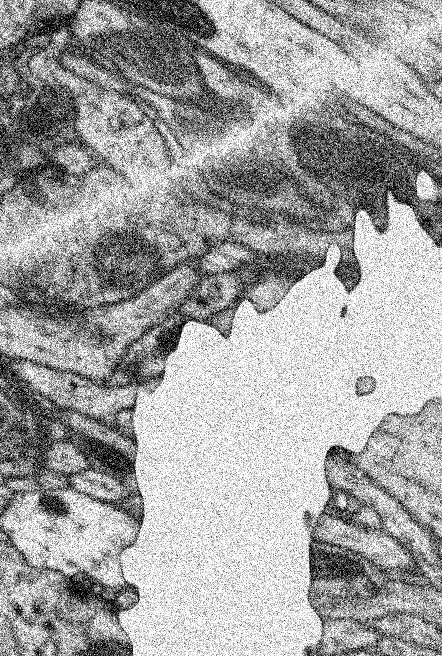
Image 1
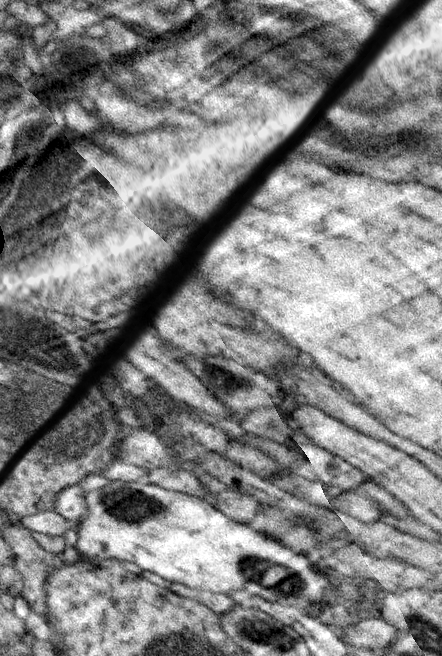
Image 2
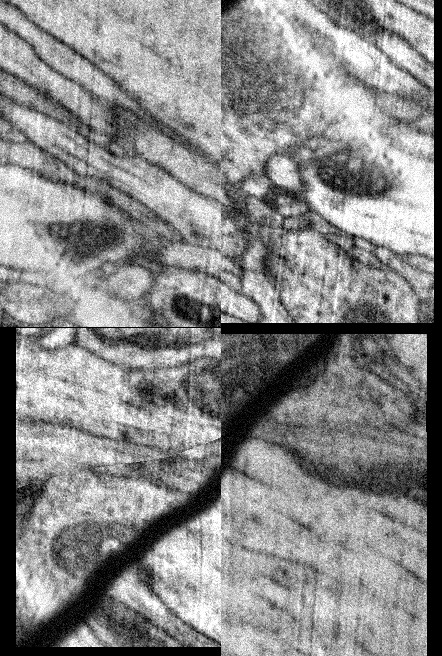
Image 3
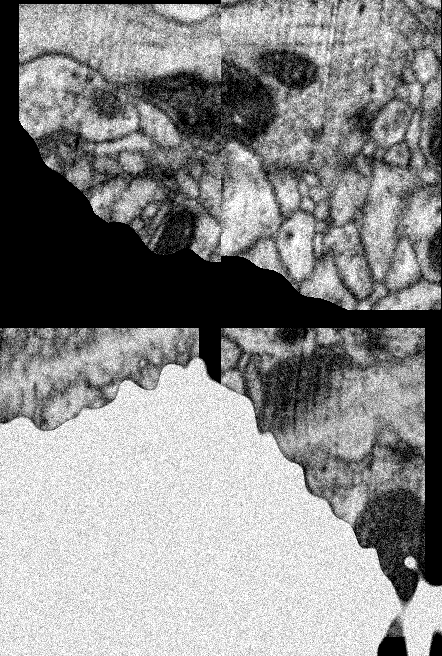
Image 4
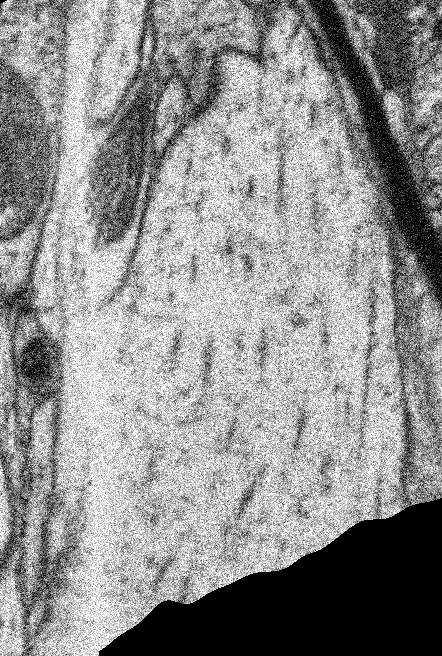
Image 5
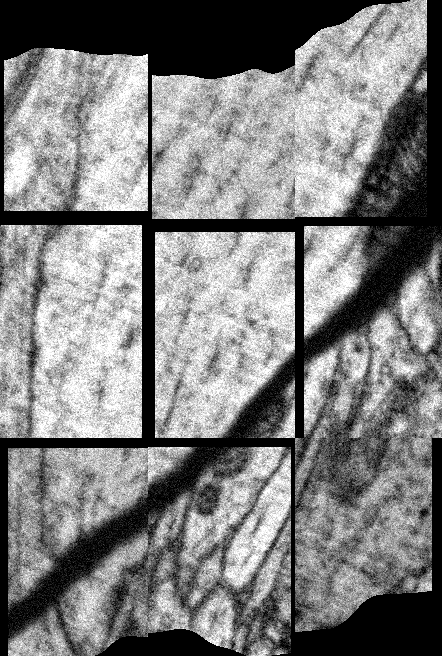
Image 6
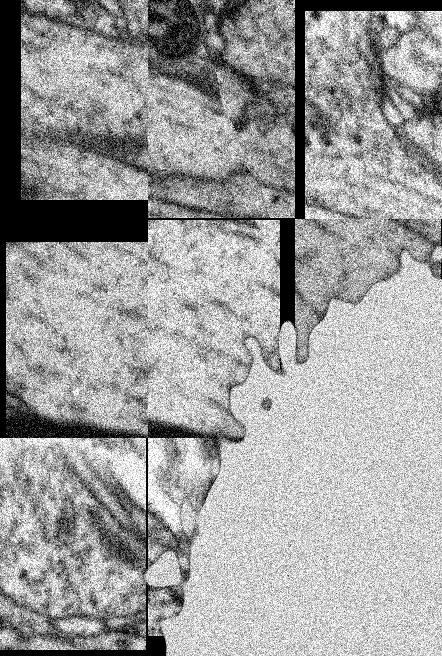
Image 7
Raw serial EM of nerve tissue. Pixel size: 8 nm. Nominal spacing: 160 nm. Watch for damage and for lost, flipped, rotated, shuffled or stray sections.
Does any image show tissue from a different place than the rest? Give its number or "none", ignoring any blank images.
4

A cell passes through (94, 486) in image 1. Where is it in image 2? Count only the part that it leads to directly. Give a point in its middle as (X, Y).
(179, 479)

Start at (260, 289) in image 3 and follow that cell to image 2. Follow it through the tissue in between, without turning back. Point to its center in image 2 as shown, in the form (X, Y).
(29, 559)

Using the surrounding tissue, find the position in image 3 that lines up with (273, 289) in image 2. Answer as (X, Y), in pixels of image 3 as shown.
(247, 632)

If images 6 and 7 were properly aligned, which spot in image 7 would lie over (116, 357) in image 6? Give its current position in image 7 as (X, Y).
(236, 307)

